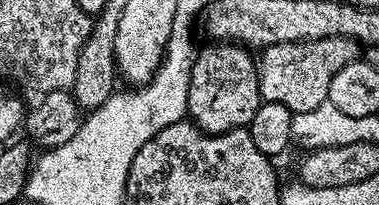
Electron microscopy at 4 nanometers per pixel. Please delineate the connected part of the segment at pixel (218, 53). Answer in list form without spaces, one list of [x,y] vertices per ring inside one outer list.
[[[209,42],[197,53],[197,61],[191,76],[188,115],[196,120],[202,129],[214,132],[229,132],[233,128],[244,128],[255,118],[261,99],[259,64],[250,49],[236,42]]]

